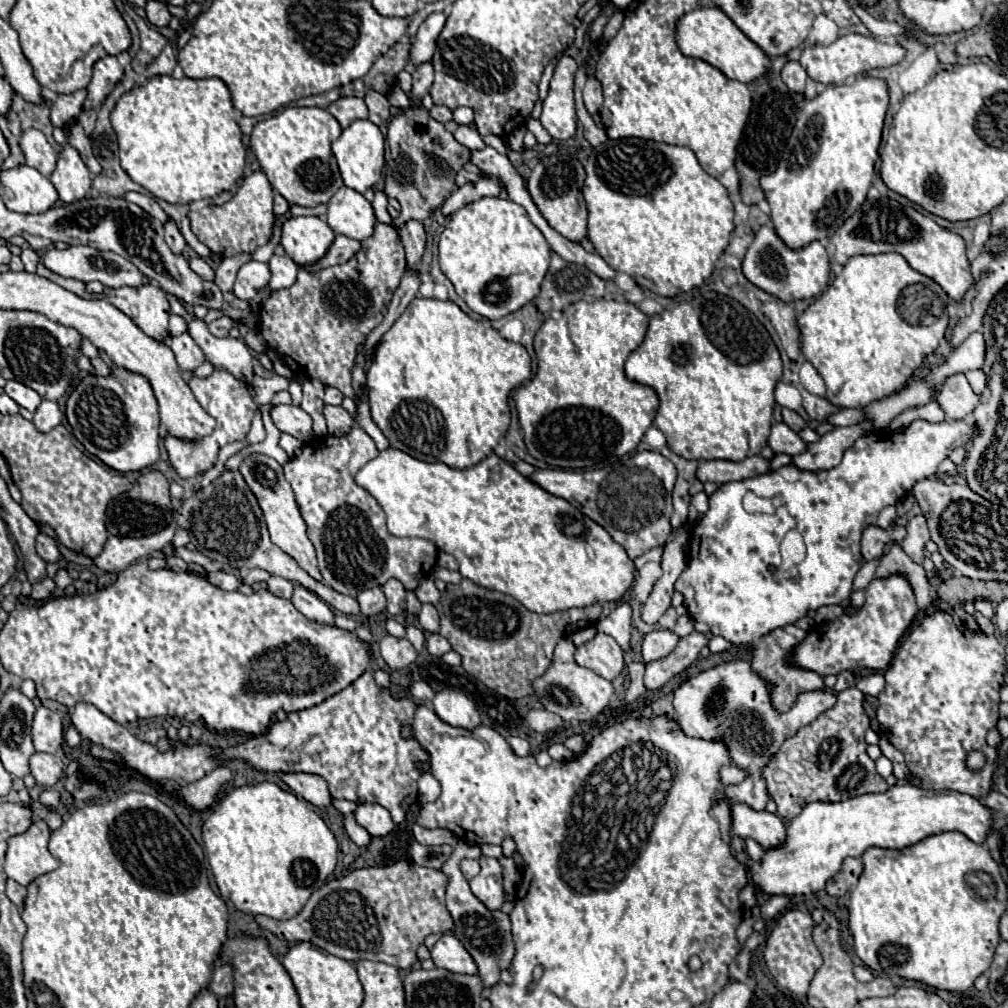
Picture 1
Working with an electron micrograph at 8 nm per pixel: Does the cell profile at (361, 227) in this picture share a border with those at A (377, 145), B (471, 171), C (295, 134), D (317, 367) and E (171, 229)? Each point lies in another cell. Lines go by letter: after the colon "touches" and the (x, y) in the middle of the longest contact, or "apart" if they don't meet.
A: touches (353, 189)
B: apart
C: touches (334, 193)
D: touches (371, 233)
E: apart

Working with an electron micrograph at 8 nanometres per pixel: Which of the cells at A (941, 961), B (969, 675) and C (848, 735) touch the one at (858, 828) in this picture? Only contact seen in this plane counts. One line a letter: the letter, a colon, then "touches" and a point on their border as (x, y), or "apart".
A: touches (923, 839)
B: touches (952, 789)
C: touches (836, 801)

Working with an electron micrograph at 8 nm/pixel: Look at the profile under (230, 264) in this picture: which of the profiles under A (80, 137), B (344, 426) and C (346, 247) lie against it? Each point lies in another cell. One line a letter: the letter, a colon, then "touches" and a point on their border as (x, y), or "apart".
A: apart
B: apart
C: apart

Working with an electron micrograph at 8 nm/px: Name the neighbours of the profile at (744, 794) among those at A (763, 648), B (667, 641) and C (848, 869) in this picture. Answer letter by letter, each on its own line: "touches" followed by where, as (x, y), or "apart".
A: touches (770, 690)
B: apart
C: apart

